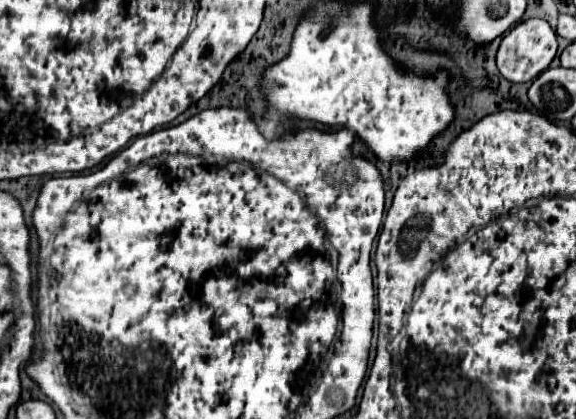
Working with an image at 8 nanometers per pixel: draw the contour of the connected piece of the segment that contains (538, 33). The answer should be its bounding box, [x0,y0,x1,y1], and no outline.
[496,19,556,83]

